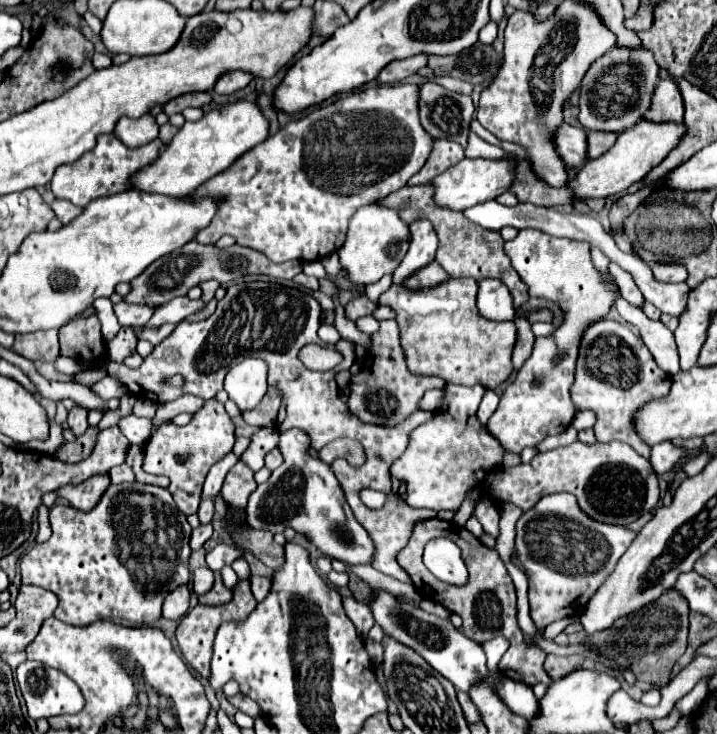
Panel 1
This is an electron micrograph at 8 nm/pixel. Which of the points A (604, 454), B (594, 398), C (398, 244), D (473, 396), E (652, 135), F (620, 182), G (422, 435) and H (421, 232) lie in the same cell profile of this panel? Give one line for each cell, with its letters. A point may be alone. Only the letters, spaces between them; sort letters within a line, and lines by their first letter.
A
B
C
D G
E F
H

